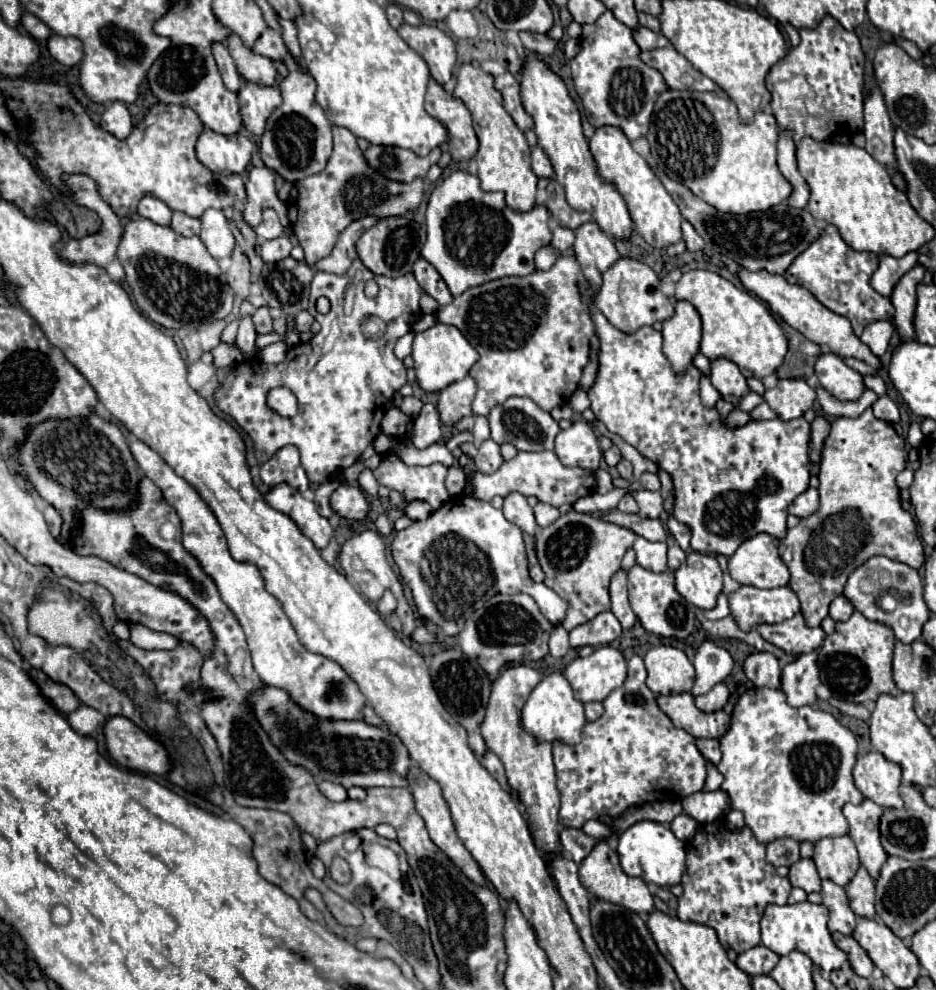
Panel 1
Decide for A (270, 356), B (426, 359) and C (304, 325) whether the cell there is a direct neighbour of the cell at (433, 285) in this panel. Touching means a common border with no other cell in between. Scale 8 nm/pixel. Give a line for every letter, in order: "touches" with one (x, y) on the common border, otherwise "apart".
A: apart
B: apart
C: apart

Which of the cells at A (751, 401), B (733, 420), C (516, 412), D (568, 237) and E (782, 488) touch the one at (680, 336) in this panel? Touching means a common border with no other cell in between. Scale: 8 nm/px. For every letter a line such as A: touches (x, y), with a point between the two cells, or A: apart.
A: apart
B: apart
C: apart
D: apart
E: touches (668, 359)

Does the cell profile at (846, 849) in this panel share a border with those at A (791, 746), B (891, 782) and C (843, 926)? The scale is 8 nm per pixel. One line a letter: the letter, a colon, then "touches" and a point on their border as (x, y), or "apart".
A: touches (830, 837)
B: apart
C: touches (833, 882)

